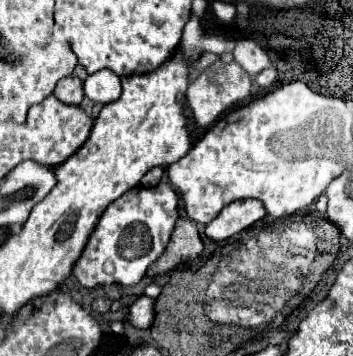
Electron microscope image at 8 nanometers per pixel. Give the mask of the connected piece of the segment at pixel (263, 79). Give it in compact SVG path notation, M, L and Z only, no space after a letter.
M268 68L268 70L264 70L264 72L260 72L260 74L256 76L256 84L258 84L260 88L270 88L270 86L274 86L276 82L278 82L276 68Z

